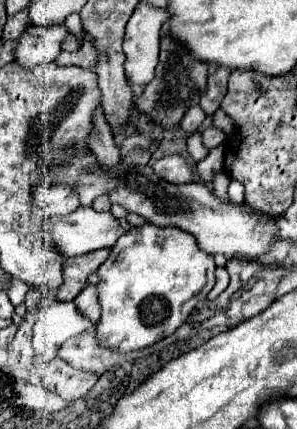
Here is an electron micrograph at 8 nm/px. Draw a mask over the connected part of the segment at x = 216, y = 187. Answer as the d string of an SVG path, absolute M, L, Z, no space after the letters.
M219 172L215 174L215 180L213 180L213 192L219 200L225 200L227 204L231 202L229 196L227 196L227 184L229 184L229 176L225 172Z

